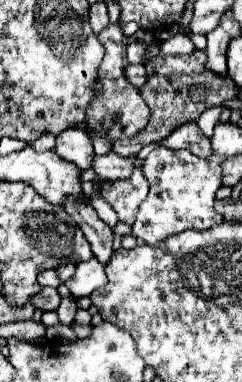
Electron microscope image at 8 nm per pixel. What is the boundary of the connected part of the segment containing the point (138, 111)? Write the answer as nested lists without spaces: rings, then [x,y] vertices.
[[[110,23],[106,29],[102,29],[98,33],[98,41],[106,47],[104,61],[98,69],[98,89],[100,89],[102,97],[98,97],[98,101],[94,101],[86,109],[86,125],[92,127],[92,129],[106,129],[112,139],[132,137],[148,125],[150,109],[148,109],[146,101],[142,99],[140,89],[130,85],[130,81],[126,81],[126,75],[124,75],[124,67],[126,67],[126,37],[124,37],[124,31],[118,23]]]

